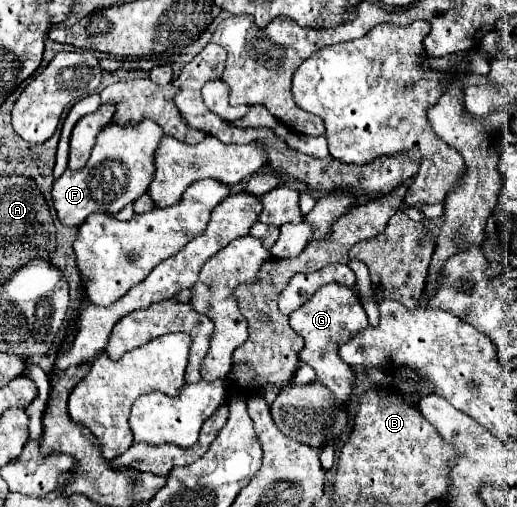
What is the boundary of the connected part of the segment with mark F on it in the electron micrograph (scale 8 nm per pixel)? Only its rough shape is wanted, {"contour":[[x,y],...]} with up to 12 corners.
{"contour":[[106,125],[54,181],[60,223],[116,215],[148,191],[164,133]]}

